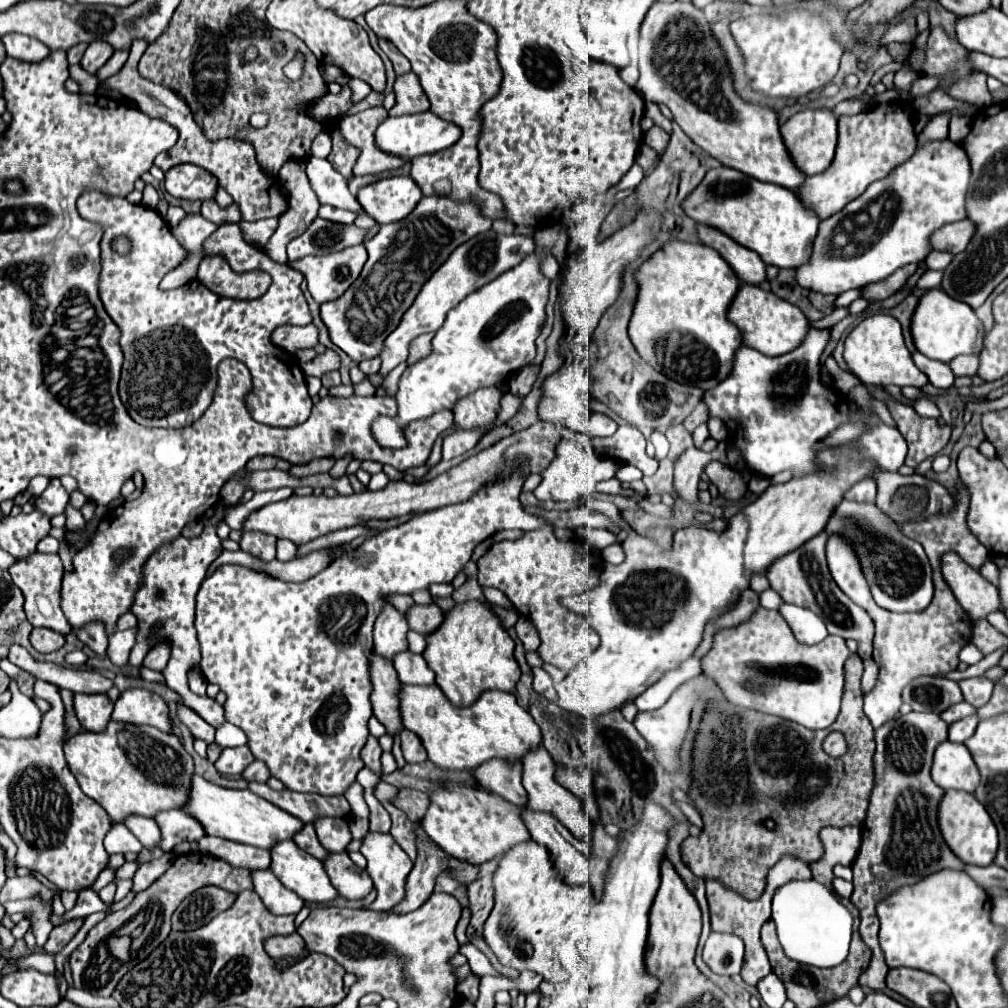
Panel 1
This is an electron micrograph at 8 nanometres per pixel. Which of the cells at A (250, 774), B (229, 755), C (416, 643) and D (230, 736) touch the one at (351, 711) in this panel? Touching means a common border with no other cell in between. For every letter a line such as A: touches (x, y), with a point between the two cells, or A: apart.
A: touches (264, 764)
B: touches (250, 751)
C: apart
D: touches (239, 729)

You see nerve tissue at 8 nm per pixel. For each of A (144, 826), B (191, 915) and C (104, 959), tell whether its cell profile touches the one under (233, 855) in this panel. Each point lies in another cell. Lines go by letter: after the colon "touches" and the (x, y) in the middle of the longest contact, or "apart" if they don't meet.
A: apart
B: apart
C: touches (224, 860)

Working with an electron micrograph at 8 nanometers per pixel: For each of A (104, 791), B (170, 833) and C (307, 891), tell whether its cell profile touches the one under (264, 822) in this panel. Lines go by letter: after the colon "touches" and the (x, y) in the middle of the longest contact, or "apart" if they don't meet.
A: touches (189, 791)
B: touches (194, 819)
C: touches (278, 842)

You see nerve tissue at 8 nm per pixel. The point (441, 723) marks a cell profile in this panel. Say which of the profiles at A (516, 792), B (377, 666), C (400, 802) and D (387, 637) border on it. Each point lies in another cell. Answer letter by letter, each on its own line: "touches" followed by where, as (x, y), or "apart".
A: touches (493, 759)
B: touches (398, 706)
C: apart
D: apart

